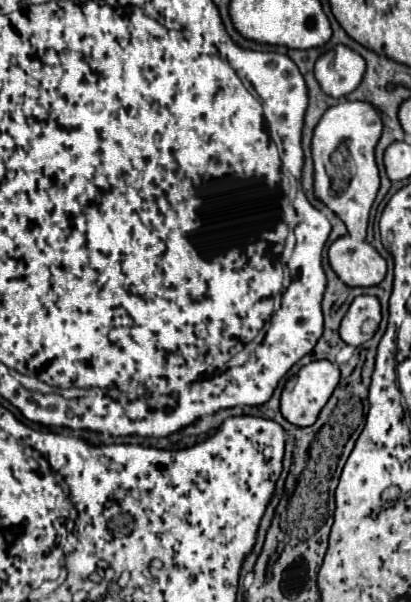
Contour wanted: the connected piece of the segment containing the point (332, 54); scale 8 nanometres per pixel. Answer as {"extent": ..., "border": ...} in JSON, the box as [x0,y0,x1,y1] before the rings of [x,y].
{"extent":[315,45,365,99],"border":[[[343,45],[329,49],[315,63],[317,83],[327,95],[335,99],[343,99],[345,95],[355,91],[363,75],[365,75],[363,57]]]}

